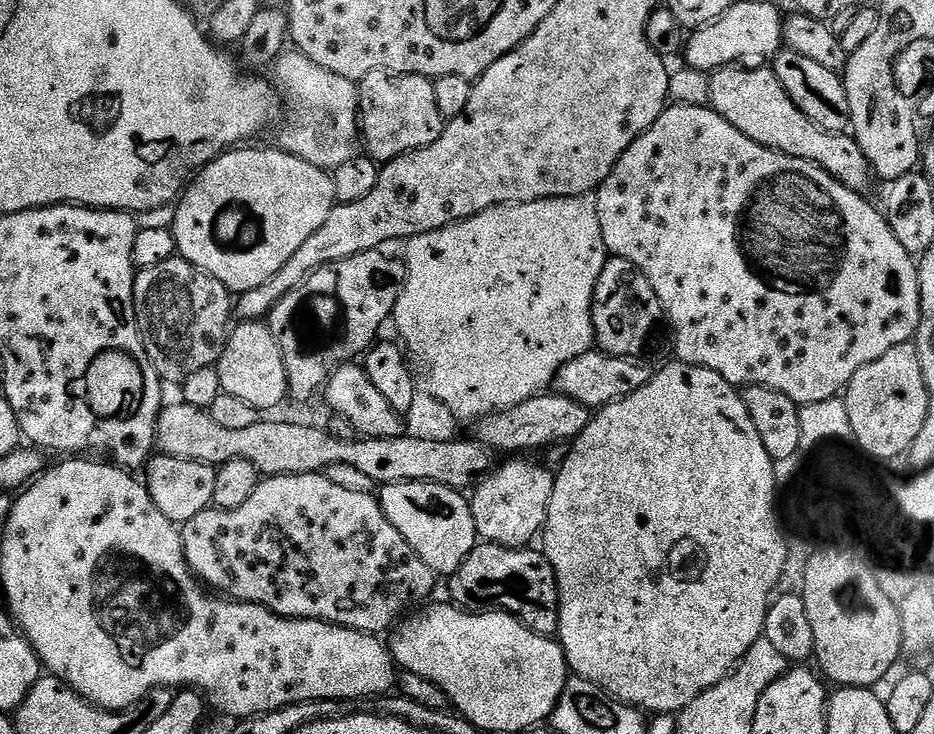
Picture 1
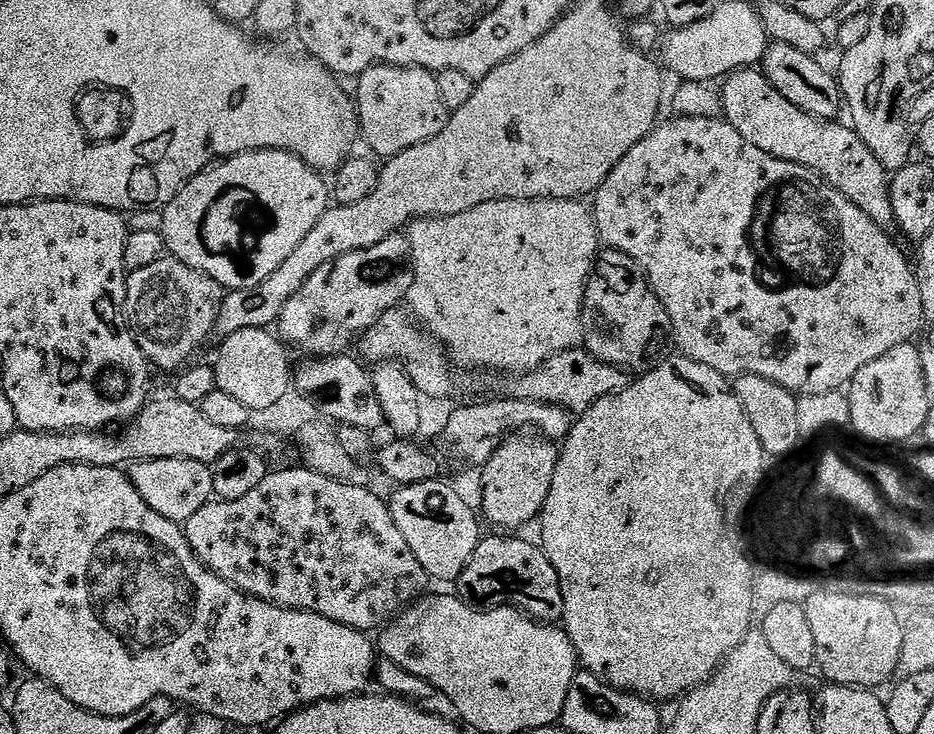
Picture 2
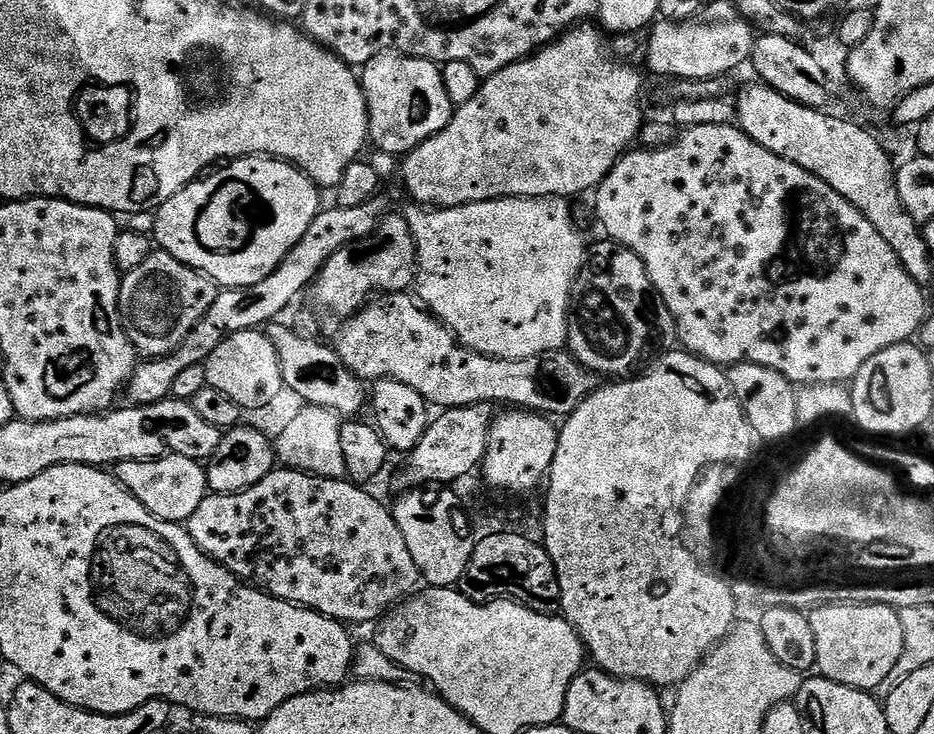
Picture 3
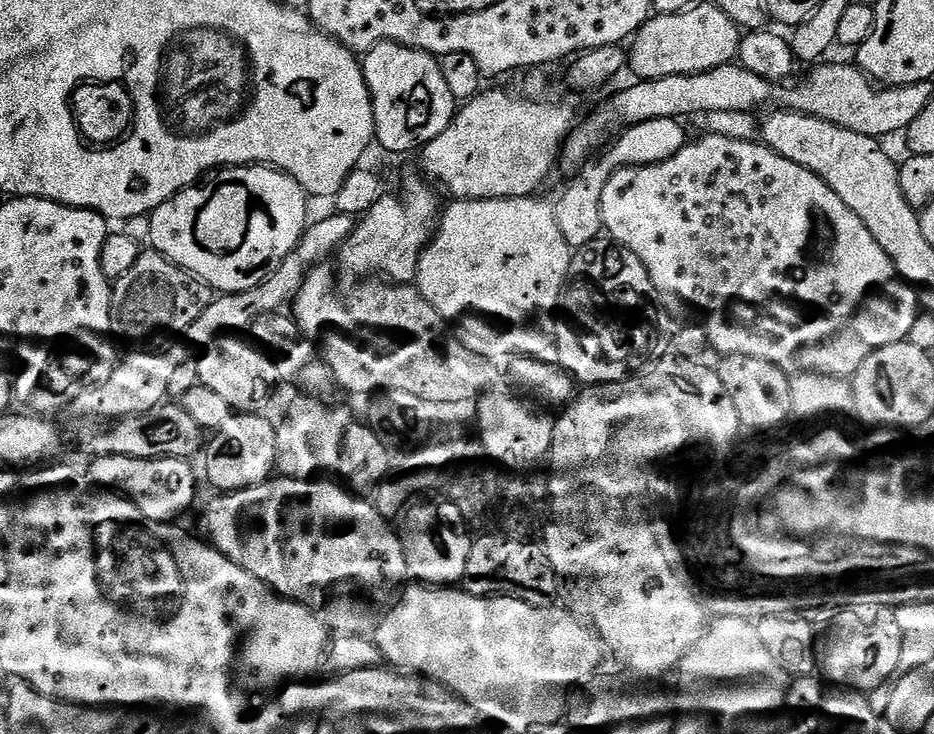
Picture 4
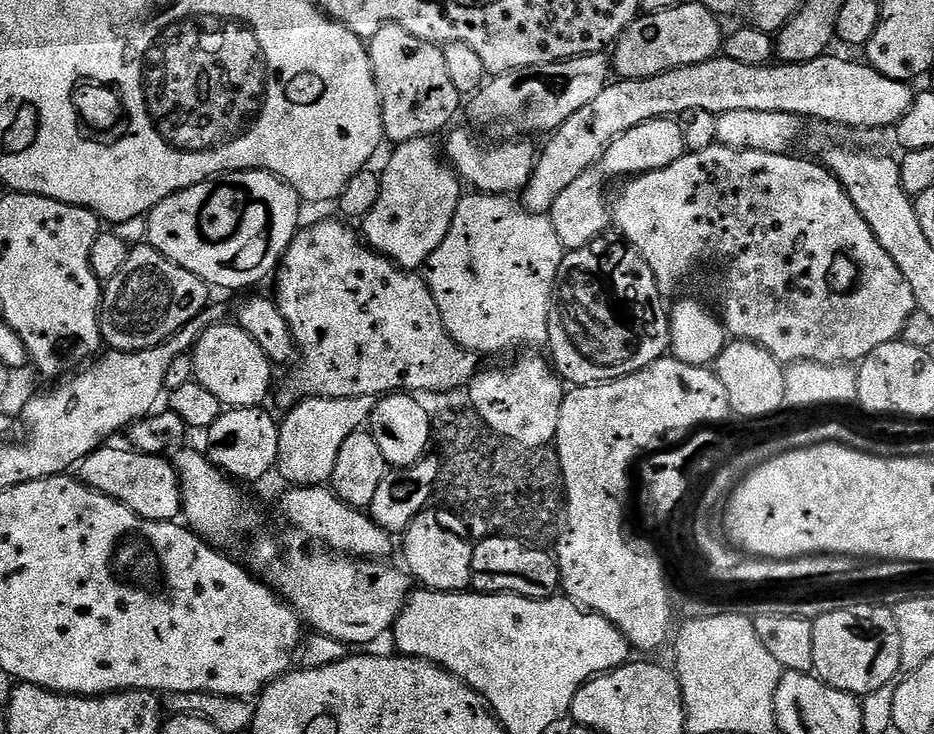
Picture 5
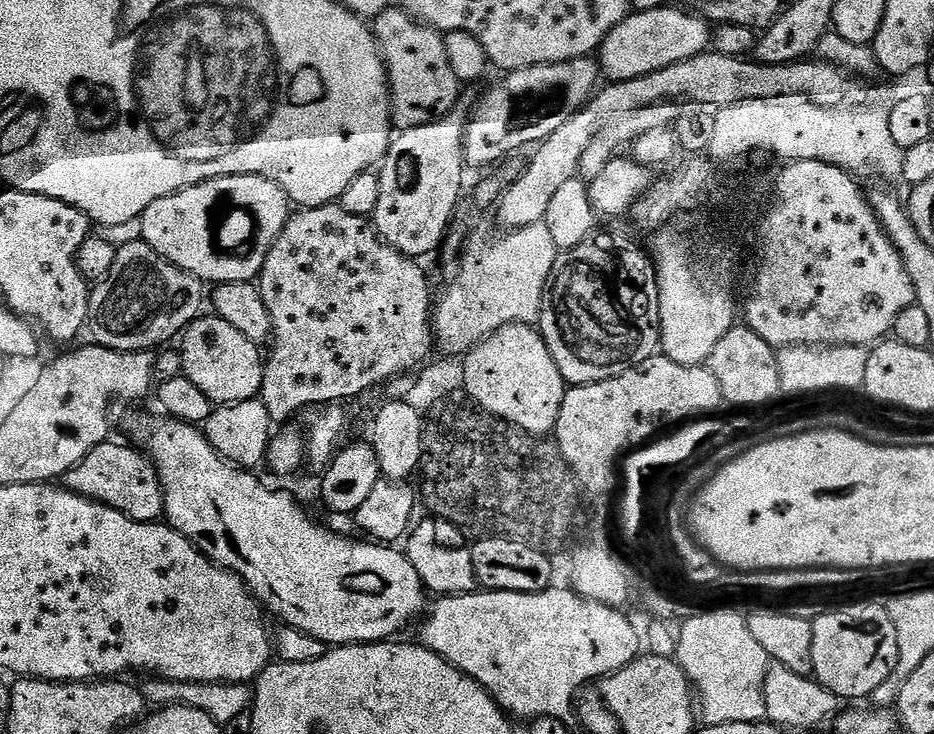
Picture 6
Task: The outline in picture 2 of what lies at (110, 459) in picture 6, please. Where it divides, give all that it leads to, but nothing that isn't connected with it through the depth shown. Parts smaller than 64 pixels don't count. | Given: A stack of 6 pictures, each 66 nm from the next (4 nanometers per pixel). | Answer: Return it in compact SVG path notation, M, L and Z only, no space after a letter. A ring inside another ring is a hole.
M162 458L161 460L138 460L127 469L129 480L142 494L146 506L167 520L183 522L190 519L214 496L214 478L209 465L193 460Z

